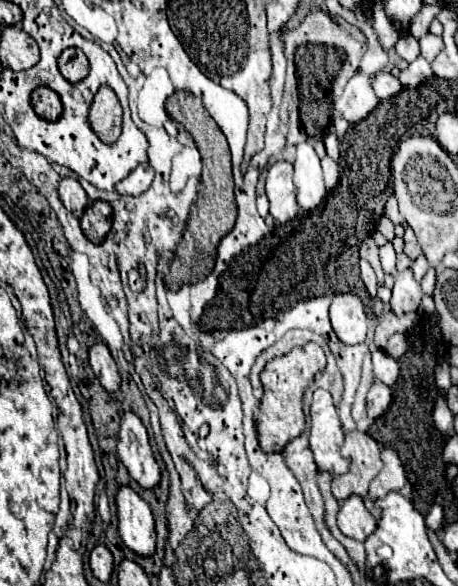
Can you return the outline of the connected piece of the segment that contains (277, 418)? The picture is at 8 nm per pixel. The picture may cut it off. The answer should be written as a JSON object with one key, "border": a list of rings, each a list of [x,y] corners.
{"border":[[[317,343],[295,347],[287,355],[273,357],[271,361],[267,361],[265,369],[259,375],[263,383],[263,399],[257,415],[259,447],[265,453],[283,451],[285,443],[289,443],[291,439],[299,437],[305,431],[305,415],[303,415],[301,399],[307,385],[313,381],[315,373],[319,373],[323,367],[325,367],[325,353]]]}

